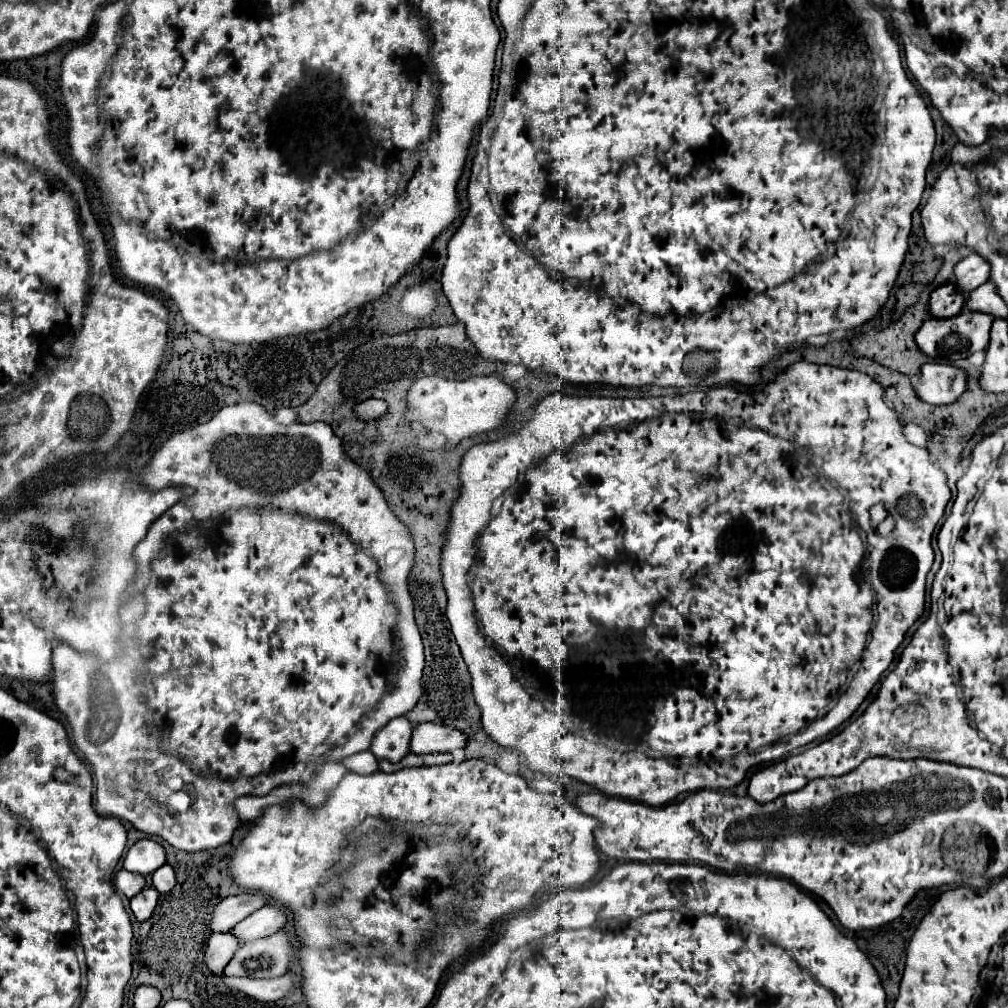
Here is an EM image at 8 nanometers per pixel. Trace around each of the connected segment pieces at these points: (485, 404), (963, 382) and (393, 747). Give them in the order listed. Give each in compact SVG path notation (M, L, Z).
M508 363L504 378L488 375L488 377L474 377L466 381L444 381L440 377L422 377L408 391L408 405L410 409L420 411L418 421L426 429L446 435L448 445L456 445L464 437L486 433L502 425L510 407L517 401L516 392L510 384L520 380L528 372L529 370L523 365Z
M926 363L920 369L920 379L914 383L918 397L932 405L954 403L968 385L968 373L964 369L942 365L942 363Z
M396 717L374 735L370 751L376 755L376 759L386 759L390 763L396 763L410 753L412 731L414 727L406 717Z

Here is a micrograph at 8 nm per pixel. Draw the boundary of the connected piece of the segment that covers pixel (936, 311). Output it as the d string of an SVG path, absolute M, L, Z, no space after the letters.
M946 283L930 295L930 313L932 317L938 317L938 319L954 317L962 311L964 303L966 303L964 293L958 291L954 283Z

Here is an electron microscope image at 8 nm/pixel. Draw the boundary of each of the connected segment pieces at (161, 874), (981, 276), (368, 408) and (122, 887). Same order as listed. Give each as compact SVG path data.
M166 863L162 865L158 871L152 873L152 881L154 881L154 887L164 895L164 893L170 893L174 889L174 883L176 883L176 875L174 875L174 869Z
M970 253L954 267L954 281L964 293L974 291L982 283L986 283L988 277L990 277L990 265L986 263L986 259L982 259L982 255Z
M368 399L368 401L364 401L364 403L358 405L356 413L358 413L358 417L364 419L364 421L380 419L382 415L388 413L388 403L386 403L386 401L380 401L380 399Z
M126 869L118 871L114 883L116 883L118 891L124 893L128 899L132 899L134 895L138 895L138 893L146 887L146 881L144 881L142 875L138 875L138 873L130 873L130 871L126 871Z

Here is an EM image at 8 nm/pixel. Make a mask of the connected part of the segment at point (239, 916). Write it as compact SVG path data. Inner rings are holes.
M246 891L234 897L226 897L222 899L212 915L212 931L214 933L224 933L224 931L232 931L236 927L236 923L240 923L244 917L252 915L256 909L264 907L268 903L268 899L260 893L254 891Z

